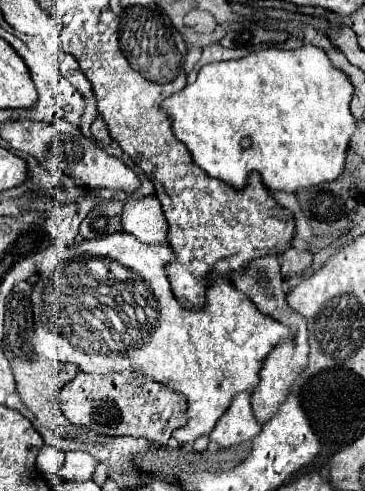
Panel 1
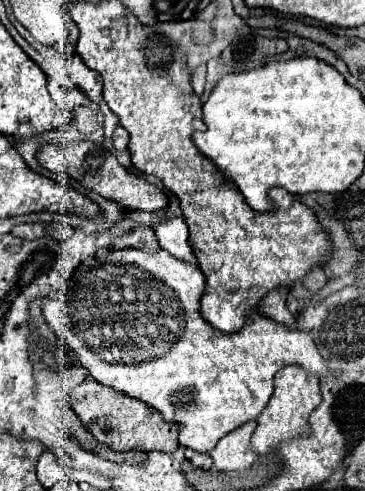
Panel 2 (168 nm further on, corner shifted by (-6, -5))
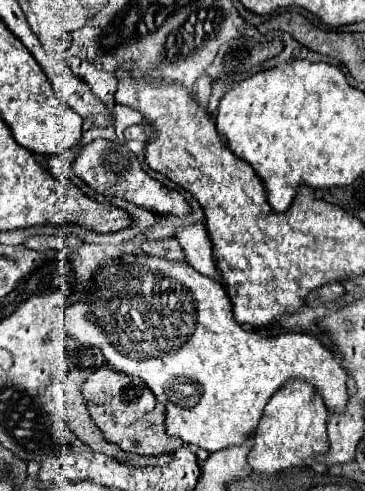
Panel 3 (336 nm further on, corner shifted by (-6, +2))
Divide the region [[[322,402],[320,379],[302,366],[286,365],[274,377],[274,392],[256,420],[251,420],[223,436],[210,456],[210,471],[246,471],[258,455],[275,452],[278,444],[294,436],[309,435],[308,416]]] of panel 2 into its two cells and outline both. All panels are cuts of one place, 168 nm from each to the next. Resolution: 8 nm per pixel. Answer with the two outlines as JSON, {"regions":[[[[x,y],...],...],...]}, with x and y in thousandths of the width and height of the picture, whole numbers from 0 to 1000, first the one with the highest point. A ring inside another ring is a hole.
{"regions":[[[[784,743],[751,768],[751,798],[721,839],[704,847],[690,908],[707,927],[753,921],[762,904],[805,888],[847,886],[844,847],[882,819],[877,772],[827,745]]],[[[688,855],[611,888],[581,921],[570,923],[578,935],[575,959],[641,961],[685,955],[707,929],[688,900],[701,868],[704,857]]]]}

